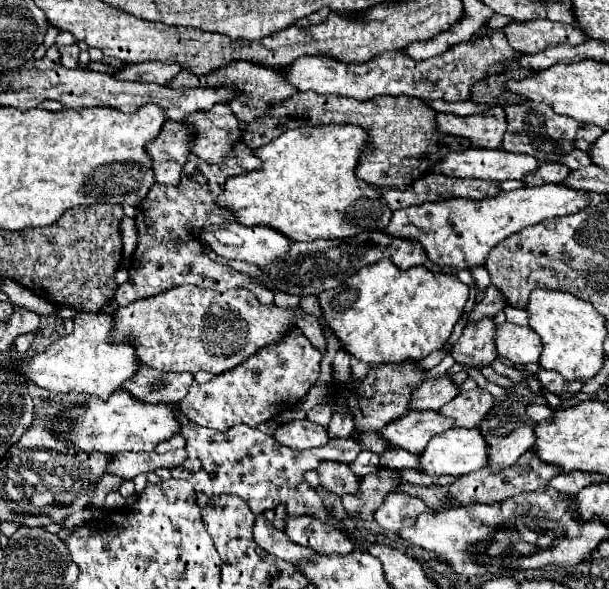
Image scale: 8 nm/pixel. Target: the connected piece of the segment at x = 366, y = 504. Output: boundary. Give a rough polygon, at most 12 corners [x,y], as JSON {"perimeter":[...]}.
{"perimeter":[[391,468],[361,478],[357,496],[343,496],[351,516],[373,514],[383,498],[401,484]]}

